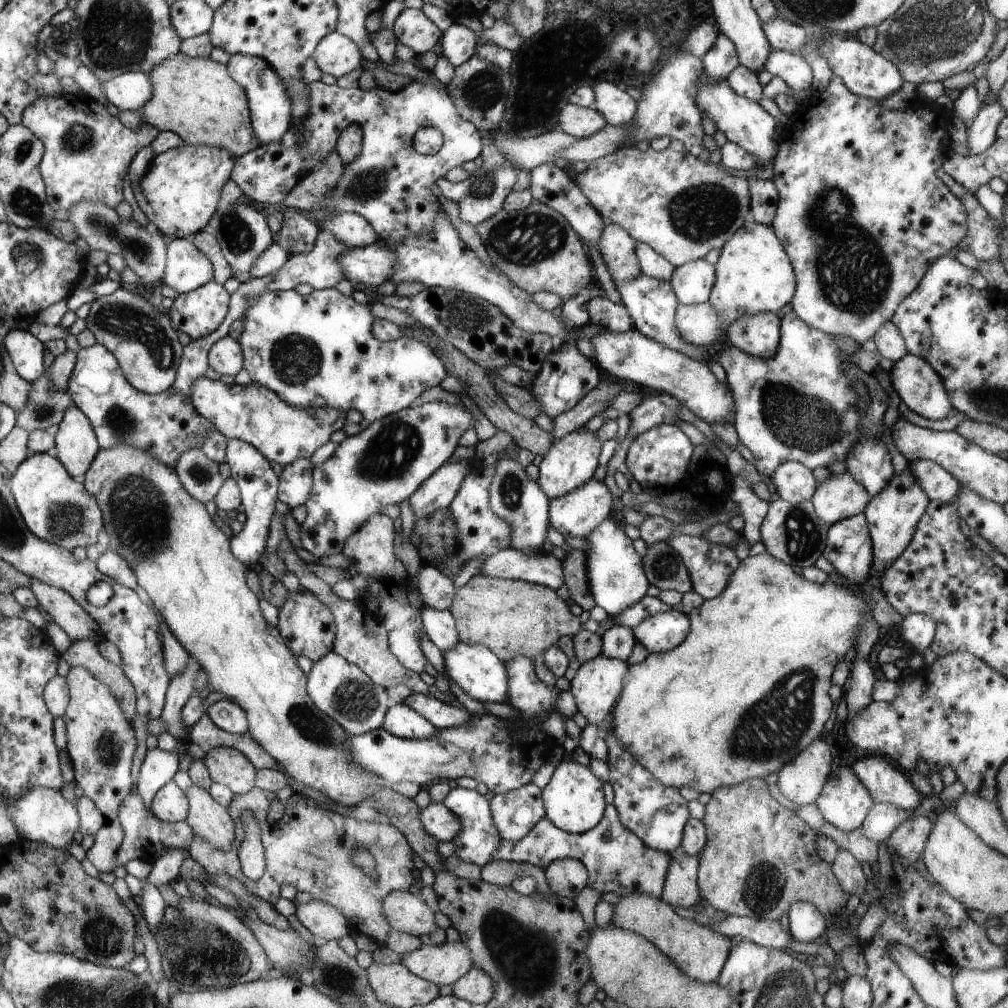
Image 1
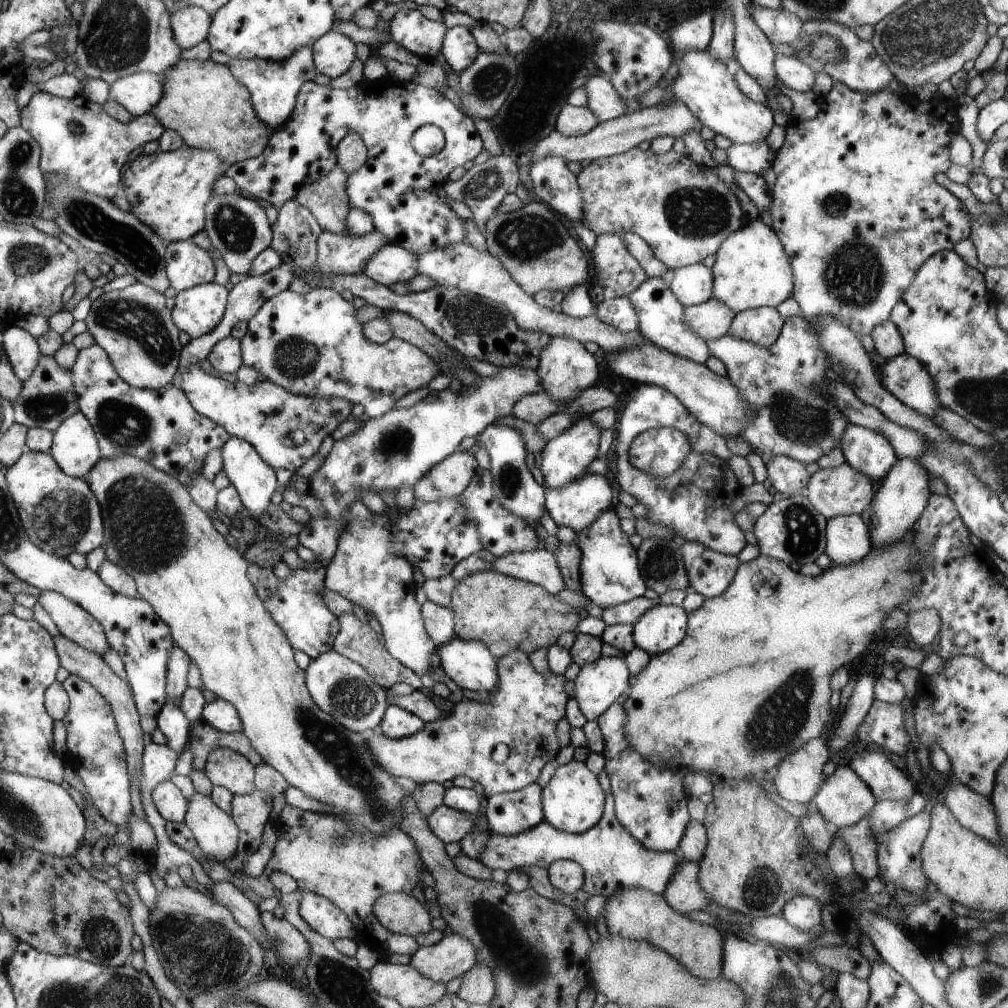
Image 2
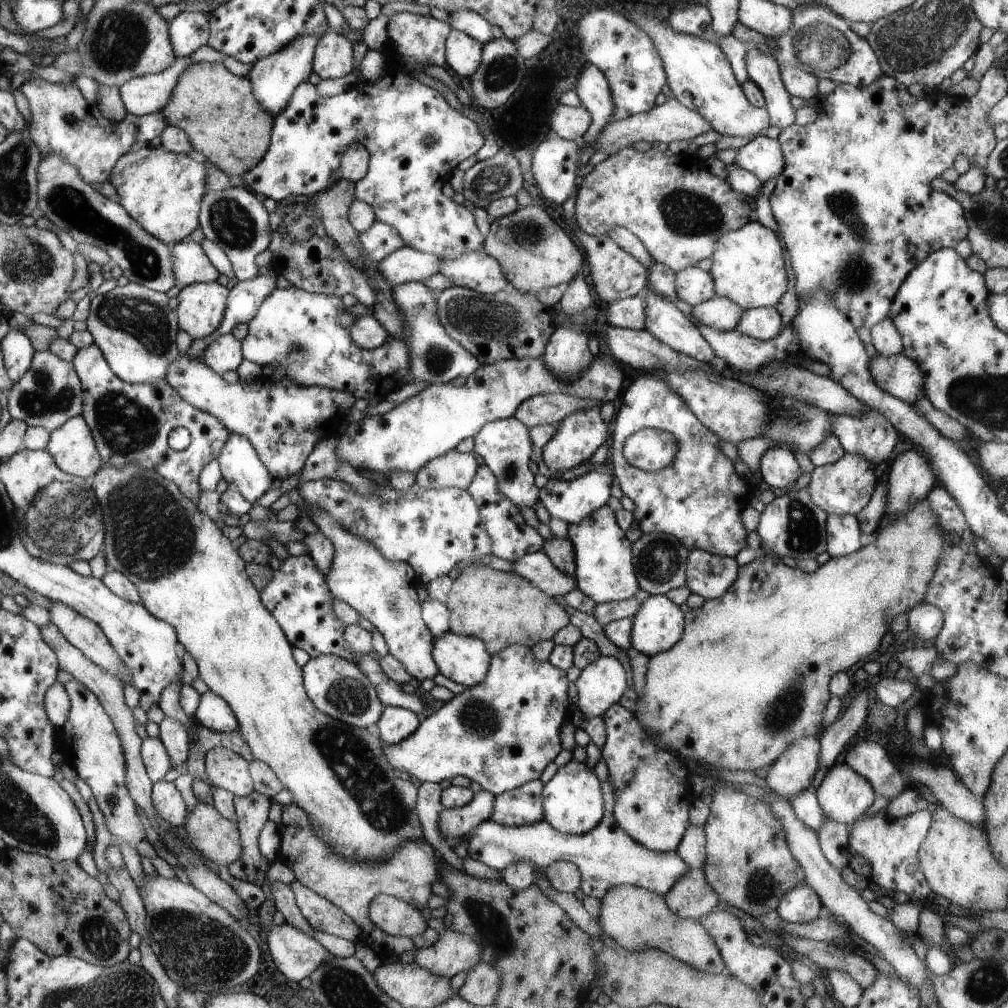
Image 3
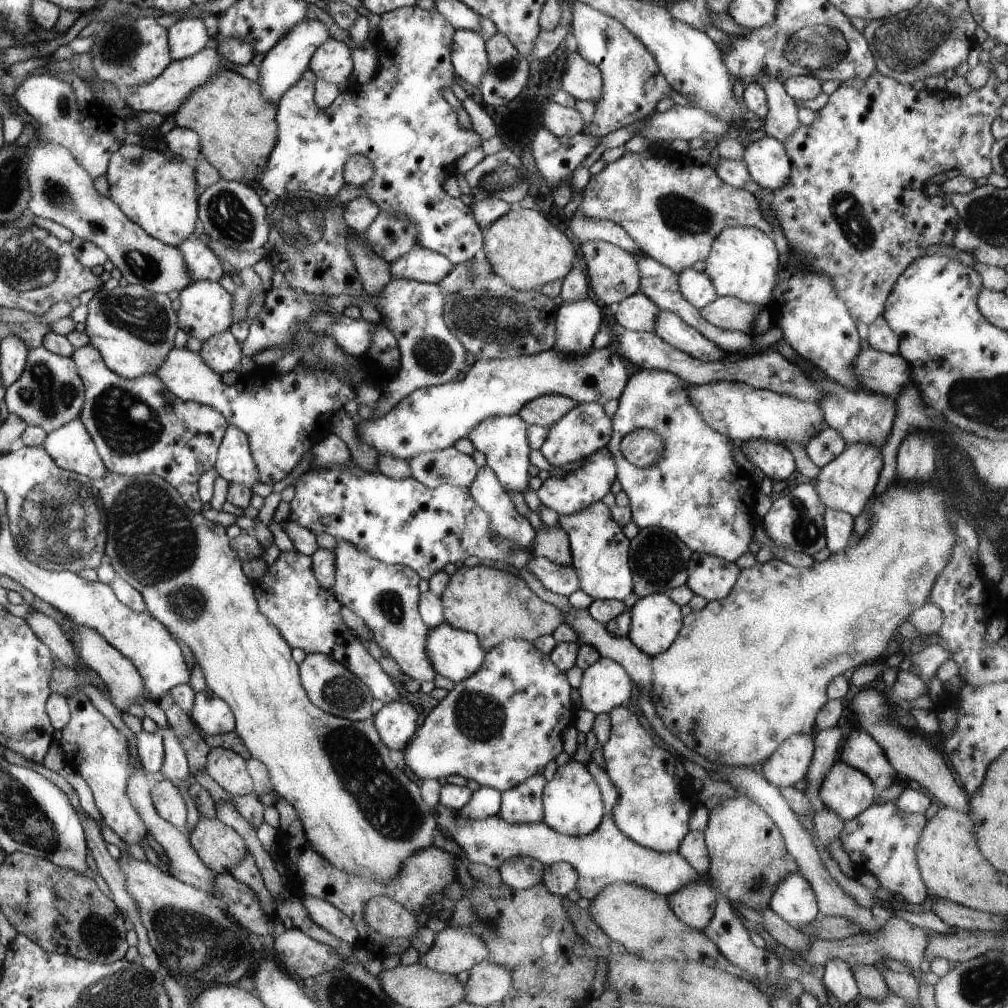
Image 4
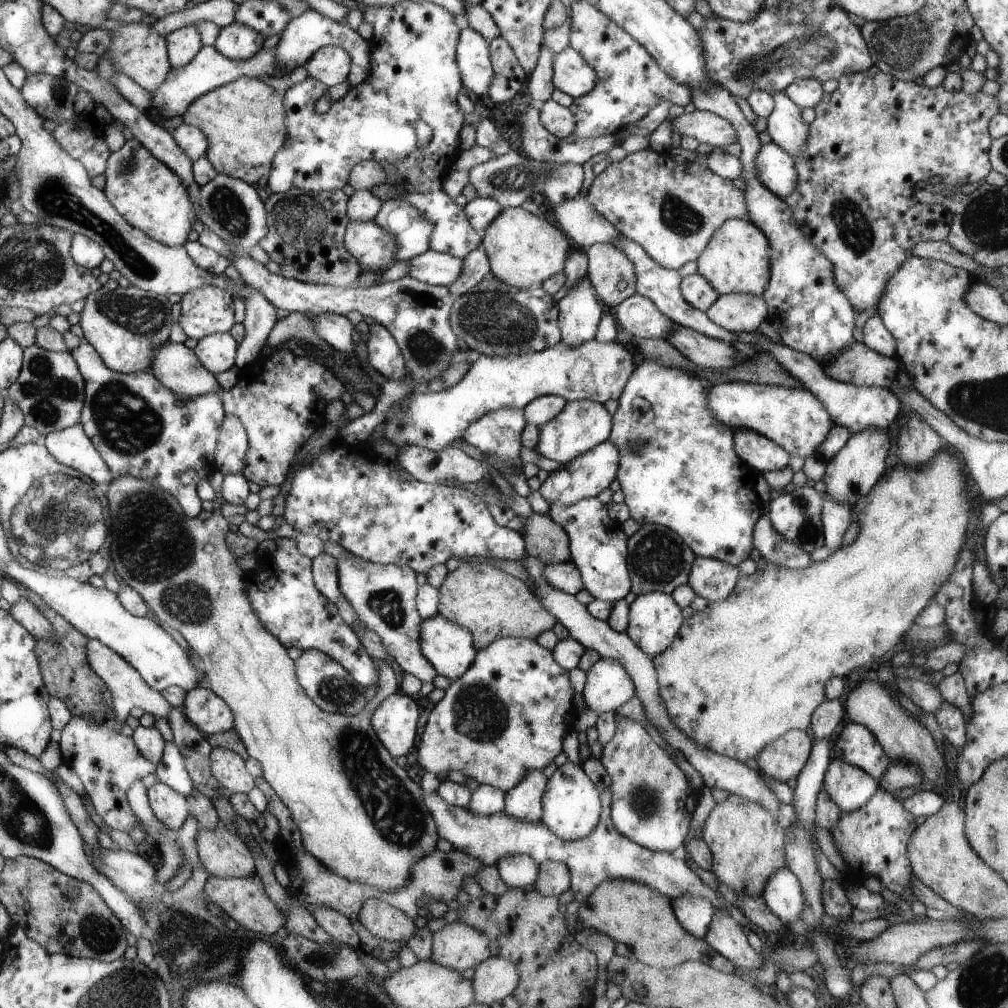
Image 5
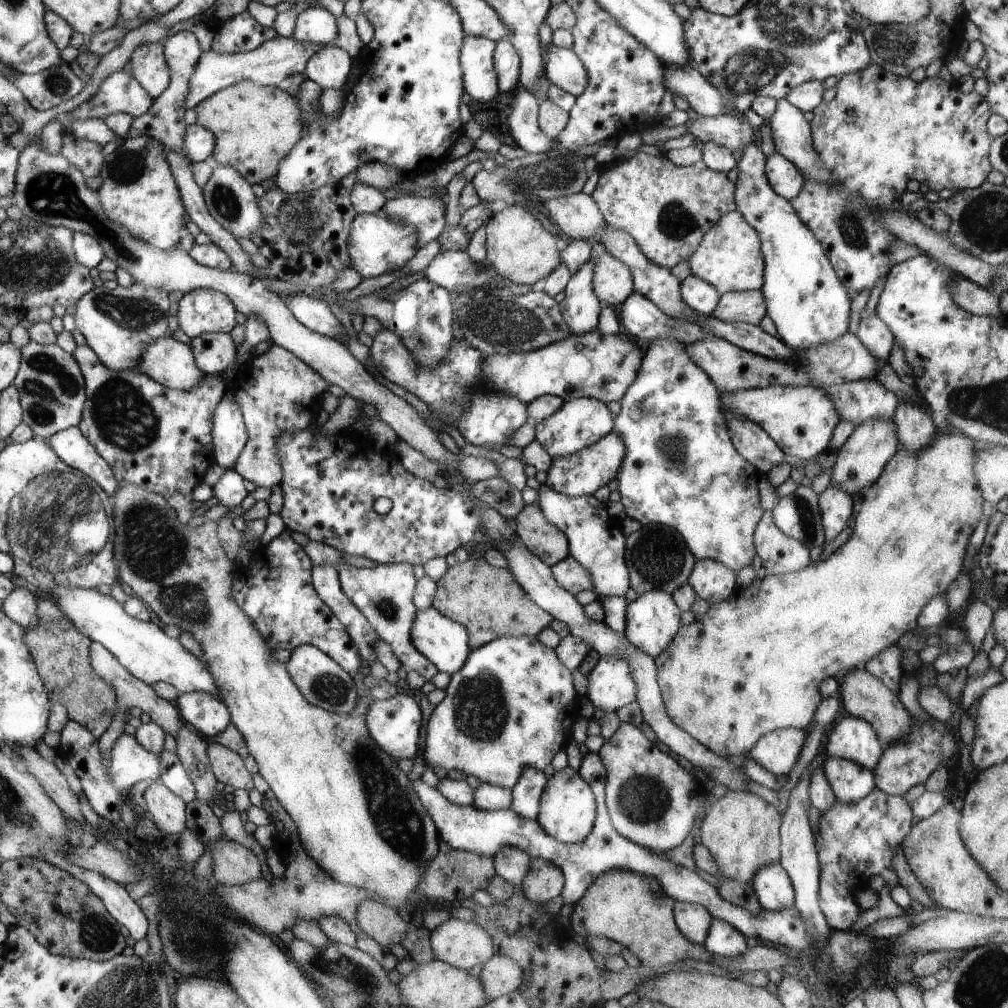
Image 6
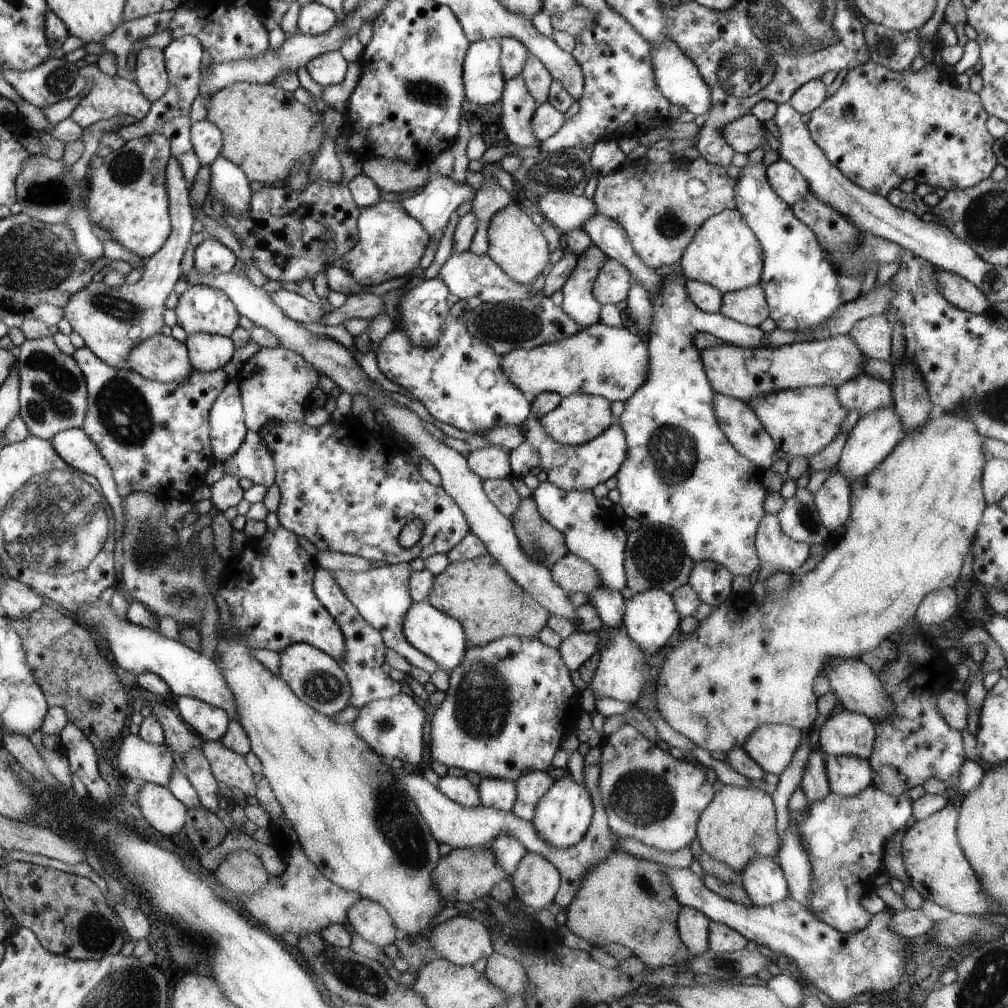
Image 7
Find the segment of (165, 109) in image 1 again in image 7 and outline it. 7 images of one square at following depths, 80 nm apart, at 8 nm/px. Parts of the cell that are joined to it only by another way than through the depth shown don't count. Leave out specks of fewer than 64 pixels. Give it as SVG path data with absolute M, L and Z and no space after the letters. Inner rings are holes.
M236 82L221 89L210 96L206 121L212 122L222 132L222 149L220 156L236 164L249 182L259 182L263 186L286 180L296 164L310 166L316 161L324 138L330 136L335 140L341 136L341 129L345 126L345 115L340 113L332 104L326 103L323 116L316 116L309 108L296 100L296 95L273 85L258 85L248 82Z

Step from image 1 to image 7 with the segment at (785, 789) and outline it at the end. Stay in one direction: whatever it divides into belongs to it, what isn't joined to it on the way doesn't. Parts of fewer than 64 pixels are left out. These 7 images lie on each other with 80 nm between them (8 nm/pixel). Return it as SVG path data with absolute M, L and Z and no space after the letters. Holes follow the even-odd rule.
M766 724L744 742L742 749L764 772L780 777L791 765L802 742L802 732L795 727Z

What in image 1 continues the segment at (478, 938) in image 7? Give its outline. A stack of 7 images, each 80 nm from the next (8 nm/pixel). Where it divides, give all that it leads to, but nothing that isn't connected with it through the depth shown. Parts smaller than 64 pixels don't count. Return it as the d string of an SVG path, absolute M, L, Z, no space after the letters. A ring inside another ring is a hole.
M462 940L459 942L444 941L441 945L422 945L418 950L403 955L401 962L412 974L427 979L428 982L437 985L452 984L463 977L474 968L474 958L467 944Z

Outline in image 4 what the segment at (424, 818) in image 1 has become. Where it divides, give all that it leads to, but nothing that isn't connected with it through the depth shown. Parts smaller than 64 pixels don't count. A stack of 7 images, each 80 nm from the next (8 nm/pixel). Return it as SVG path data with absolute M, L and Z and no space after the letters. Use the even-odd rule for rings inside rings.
M491 787L476 790L467 806L456 811L456 818L482 820L499 814L502 809L502 792Z

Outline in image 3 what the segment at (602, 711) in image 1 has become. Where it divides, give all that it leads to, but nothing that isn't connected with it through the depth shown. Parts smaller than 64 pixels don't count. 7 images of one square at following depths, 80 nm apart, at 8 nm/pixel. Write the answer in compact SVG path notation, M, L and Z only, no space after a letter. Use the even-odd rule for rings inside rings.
M601 655L598 660L582 670L575 684L578 690L577 707L590 719L603 716L613 705L621 702L628 688L628 674L616 658Z

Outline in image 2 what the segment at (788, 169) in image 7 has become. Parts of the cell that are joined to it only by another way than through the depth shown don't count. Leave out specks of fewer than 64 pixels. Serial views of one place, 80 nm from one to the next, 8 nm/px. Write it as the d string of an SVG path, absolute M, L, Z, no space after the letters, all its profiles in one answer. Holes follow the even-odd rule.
M767 142L760 144L735 143L726 148L727 165L734 171L748 172L753 174L764 174L766 170L772 168L772 162L776 158L776 151Z

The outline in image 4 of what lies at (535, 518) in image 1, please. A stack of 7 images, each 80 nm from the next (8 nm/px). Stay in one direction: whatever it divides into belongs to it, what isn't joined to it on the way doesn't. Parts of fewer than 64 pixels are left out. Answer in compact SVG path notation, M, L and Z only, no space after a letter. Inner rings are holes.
M518 413L510 416L500 416L484 420L483 424L472 430L469 439L474 449L480 451L486 457L486 465L495 472L499 482L507 488L508 493L521 493L530 490L531 480L528 467L530 466L529 453L531 444L528 438L530 427Z

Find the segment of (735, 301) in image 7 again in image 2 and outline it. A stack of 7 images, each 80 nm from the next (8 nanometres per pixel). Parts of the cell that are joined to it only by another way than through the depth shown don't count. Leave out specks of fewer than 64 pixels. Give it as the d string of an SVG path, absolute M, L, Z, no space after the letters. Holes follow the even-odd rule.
M715 297L711 301L691 305L684 310L688 326L706 342L729 333L735 317L736 313Z

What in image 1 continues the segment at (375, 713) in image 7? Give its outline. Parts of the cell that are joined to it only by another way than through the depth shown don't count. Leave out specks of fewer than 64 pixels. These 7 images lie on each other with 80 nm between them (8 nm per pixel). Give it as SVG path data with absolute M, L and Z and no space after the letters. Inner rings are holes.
M404 703L387 710L381 727L391 735L405 739L433 737L438 730L426 717Z

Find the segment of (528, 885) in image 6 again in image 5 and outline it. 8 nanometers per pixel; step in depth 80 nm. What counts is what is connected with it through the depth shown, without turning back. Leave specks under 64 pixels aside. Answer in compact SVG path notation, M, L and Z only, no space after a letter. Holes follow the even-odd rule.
M548 861L540 864L538 868L540 868L540 874L537 884L533 886L538 888L542 896L559 897L570 889L572 876L566 864Z

